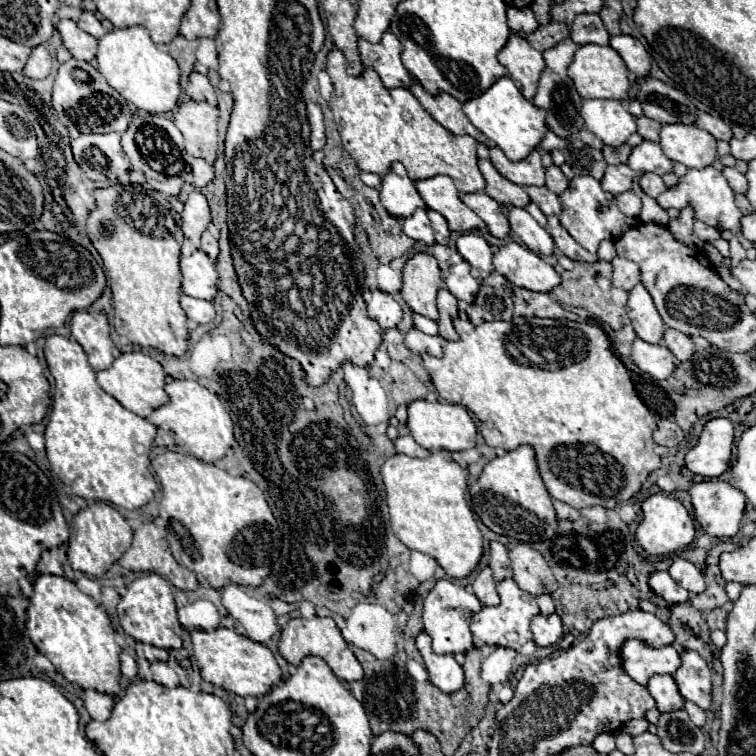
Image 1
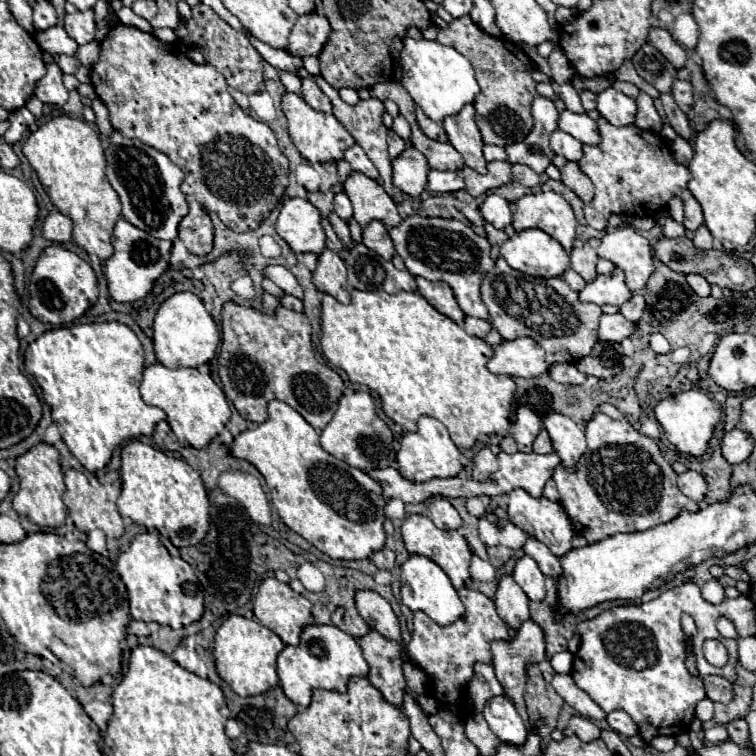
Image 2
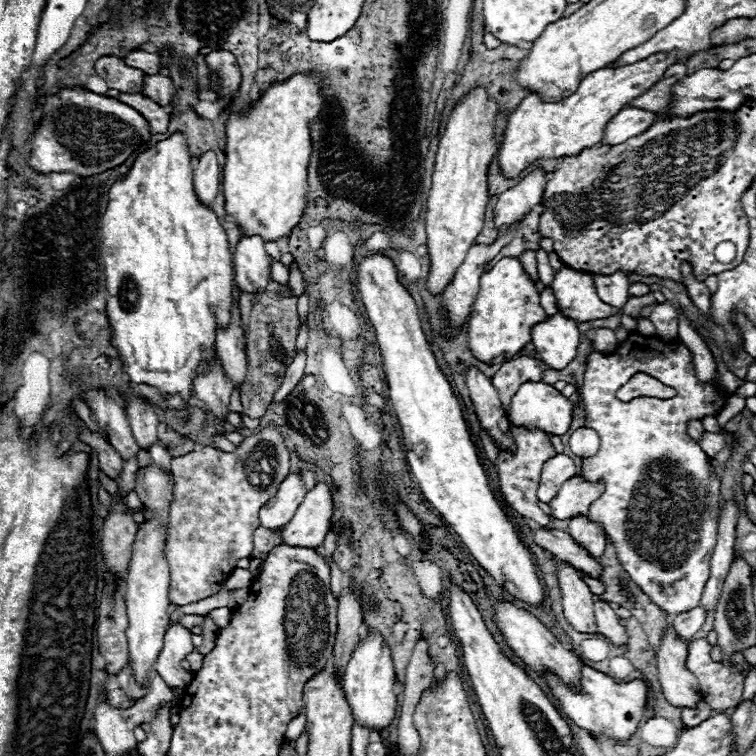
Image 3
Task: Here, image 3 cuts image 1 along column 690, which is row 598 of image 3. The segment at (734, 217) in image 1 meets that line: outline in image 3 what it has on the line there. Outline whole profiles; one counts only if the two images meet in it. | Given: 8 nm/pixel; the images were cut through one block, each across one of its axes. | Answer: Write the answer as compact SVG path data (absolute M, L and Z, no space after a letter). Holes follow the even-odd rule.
M276 424L260 428L258 434L244 438L234 454L210 446L172 460L174 490L168 510L168 530L164 556L170 570L170 602L186 606L214 596L236 568L236 560L250 558L254 550L254 530L260 526L258 512L276 496L280 482L290 472L290 452L284 446ZM266 440L274 450L276 472L266 490L254 488L248 480L244 460L254 454L256 446Z

